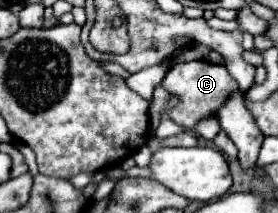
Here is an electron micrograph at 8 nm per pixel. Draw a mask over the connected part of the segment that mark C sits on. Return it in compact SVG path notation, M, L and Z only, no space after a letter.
M206 60L186 62L186 64L172 64L168 74L162 80L162 86L170 92L180 96L180 104L170 112L170 118L186 128L192 128L196 122L200 122L204 116L212 116L218 112L218 106L234 92L238 90L238 82L228 74L226 66L212 64Z

